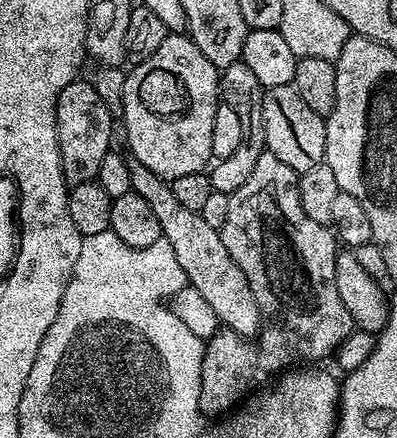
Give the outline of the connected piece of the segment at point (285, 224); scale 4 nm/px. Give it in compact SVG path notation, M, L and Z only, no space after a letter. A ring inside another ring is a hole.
M265 151L262 155L258 155L258 164L254 166L253 173L246 178L246 183L242 183L242 187L238 187L238 191L234 191L230 195L230 211L226 214L226 223L222 223L220 228L220 237L222 243L226 245L226 250L230 253L231 258L234 259L234 263L245 272L246 279L249 280L250 287L253 288L254 297L258 303L258 311L261 315L258 334L260 346L255 345L255 340L240 337L238 334L229 331L216 332L206 341L204 358L202 359L202 387L200 388L200 412L205 418L212 417L208 419L216 419L229 411L235 410L249 394L261 388L260 381L266 380L271 373L277 372L276 374L279 374L297 363L320 363L323 362L320 361L323 357L330 356L331 358L337 352L337 349L340 348L343 341L353 333L353 321L349 312L346 311L345 304L342 303L341 296L338 295L338 288L335 282L338 238L329 226L322 223L314 223L314 219L310 219L310 215L306 215L306 211L302 211L302 199L298 199L297 180L298 174L290 167L286 167L286 163L282 163L282 159L278 159L278 155Z

